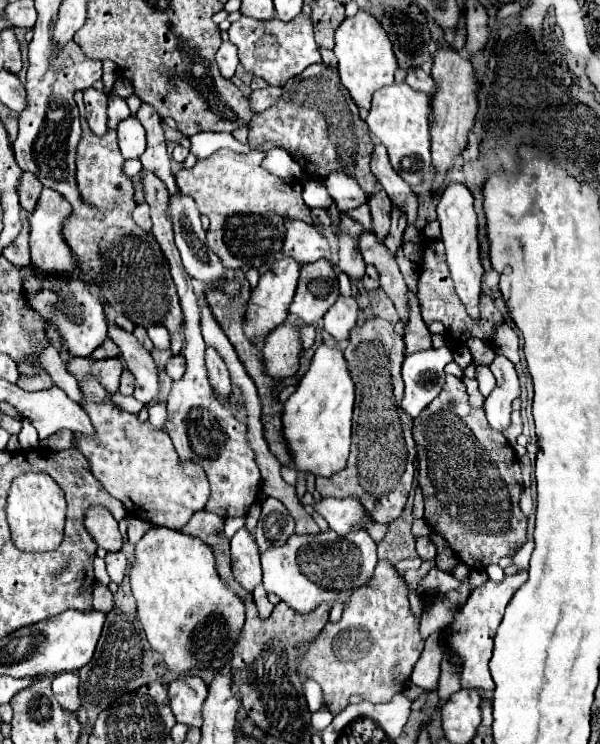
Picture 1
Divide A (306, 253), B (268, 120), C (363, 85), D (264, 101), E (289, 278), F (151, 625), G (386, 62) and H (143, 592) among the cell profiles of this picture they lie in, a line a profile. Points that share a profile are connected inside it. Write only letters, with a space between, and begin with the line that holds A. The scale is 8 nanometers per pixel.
A
B
C G
D
E
F H

